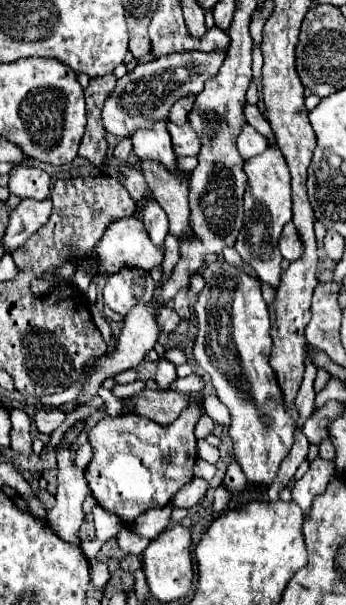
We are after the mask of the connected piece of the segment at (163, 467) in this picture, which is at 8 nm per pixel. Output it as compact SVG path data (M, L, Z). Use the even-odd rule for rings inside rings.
M196 406L186 408L172 424L166 426L129 412L115 417L104 416L88 432L94 456L84 472L96 502L118 514L126 524L132 524L136 516L150 508L166 506L172 496L194 478L194 426L198 418L200 410L196 410Z

